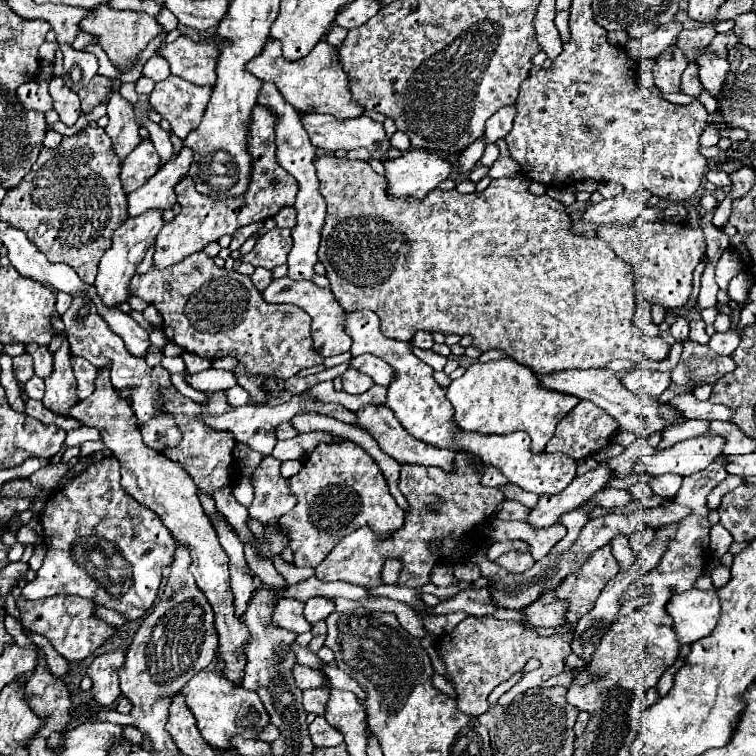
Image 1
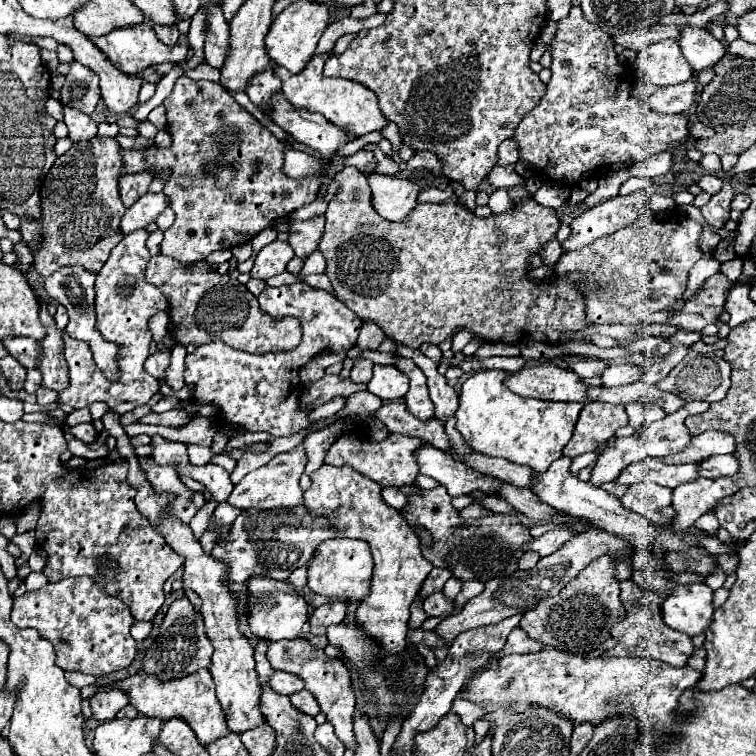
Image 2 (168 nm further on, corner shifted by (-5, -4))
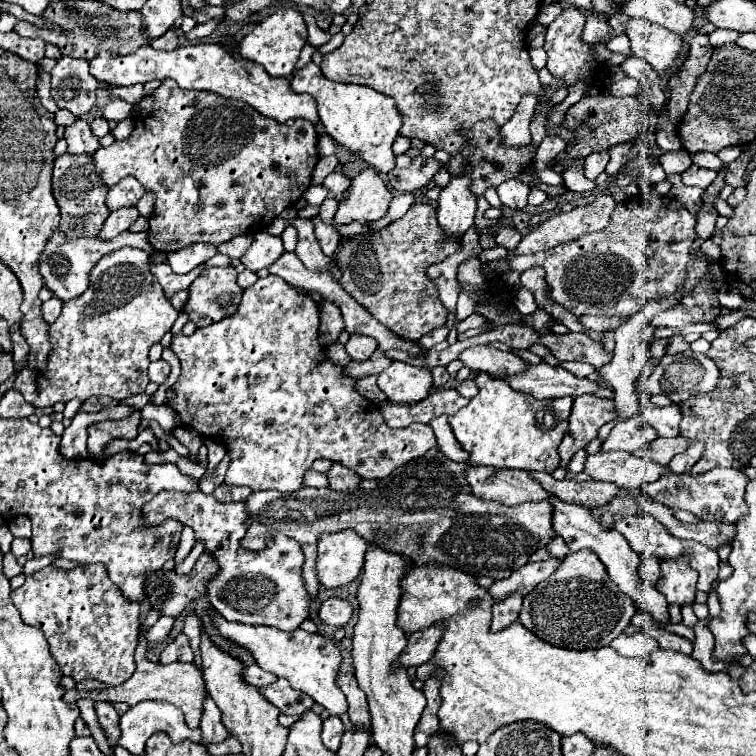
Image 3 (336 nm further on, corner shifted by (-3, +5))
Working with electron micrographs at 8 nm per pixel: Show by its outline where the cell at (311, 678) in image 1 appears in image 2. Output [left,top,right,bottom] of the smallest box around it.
[270,672,304,694]

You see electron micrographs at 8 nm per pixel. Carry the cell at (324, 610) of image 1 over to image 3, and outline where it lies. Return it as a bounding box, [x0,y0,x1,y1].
[320,599,352,627]

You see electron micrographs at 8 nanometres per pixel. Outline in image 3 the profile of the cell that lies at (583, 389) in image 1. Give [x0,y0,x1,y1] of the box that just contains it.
[458,345,528,375]

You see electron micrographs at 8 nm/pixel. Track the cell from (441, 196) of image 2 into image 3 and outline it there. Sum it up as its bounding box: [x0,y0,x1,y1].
[368,193,414,229]

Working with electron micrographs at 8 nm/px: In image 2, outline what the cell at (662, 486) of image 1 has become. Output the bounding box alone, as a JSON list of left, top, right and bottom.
[622,482,672,514]

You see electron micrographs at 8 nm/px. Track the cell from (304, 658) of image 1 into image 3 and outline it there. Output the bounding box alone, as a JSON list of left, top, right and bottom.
[208,609,346,715]

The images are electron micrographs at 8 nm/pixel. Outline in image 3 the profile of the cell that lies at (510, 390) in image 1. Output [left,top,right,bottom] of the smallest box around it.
[448,373,574,473]

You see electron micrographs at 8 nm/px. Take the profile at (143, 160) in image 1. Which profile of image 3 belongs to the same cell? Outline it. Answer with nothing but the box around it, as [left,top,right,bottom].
[108,177,144,209]

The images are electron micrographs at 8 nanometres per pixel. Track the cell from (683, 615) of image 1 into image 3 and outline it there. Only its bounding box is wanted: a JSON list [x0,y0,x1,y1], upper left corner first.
[656,557,698,603]

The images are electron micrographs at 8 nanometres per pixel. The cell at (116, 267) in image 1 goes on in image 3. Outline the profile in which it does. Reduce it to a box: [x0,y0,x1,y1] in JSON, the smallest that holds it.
[32,247,178,409]

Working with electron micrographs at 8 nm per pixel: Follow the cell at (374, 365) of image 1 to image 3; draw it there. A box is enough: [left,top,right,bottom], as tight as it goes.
[378,361,432,403]

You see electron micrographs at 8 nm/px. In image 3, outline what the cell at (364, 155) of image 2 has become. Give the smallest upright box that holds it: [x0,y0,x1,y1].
[311,155,339,186]

